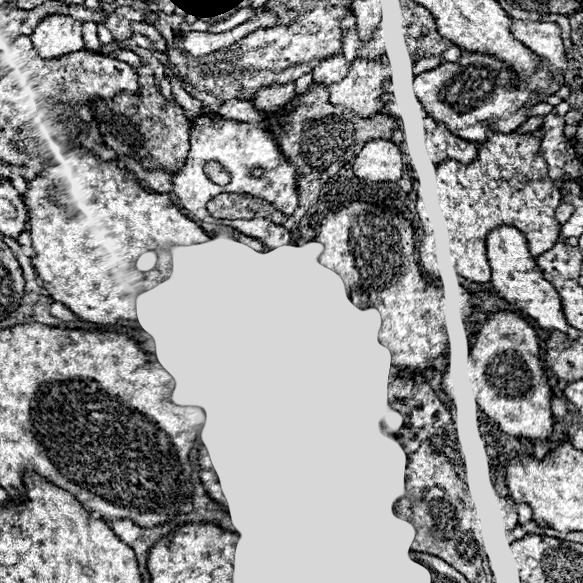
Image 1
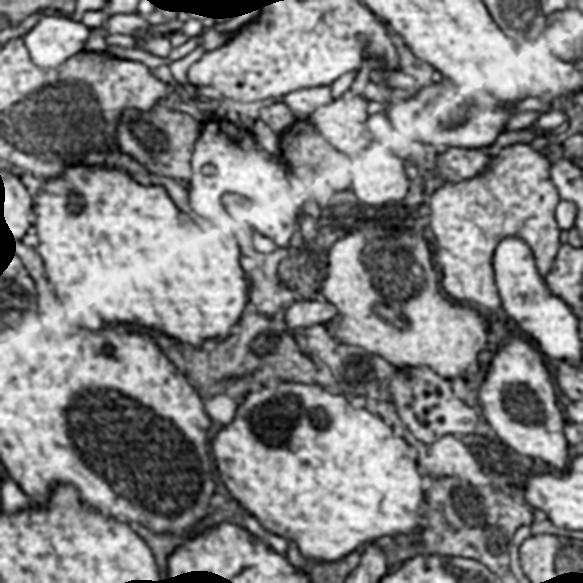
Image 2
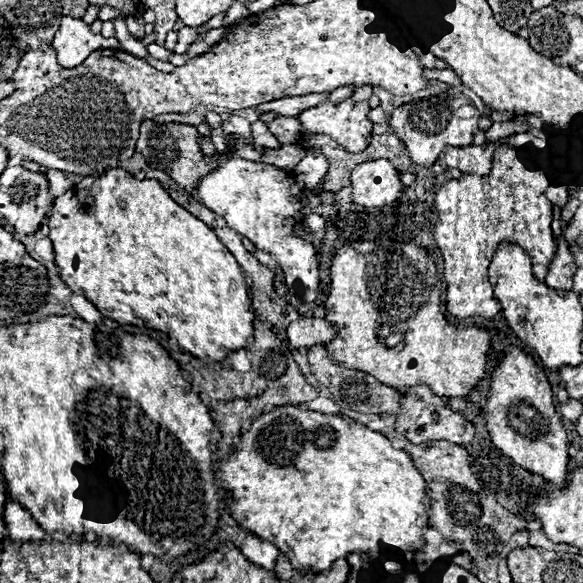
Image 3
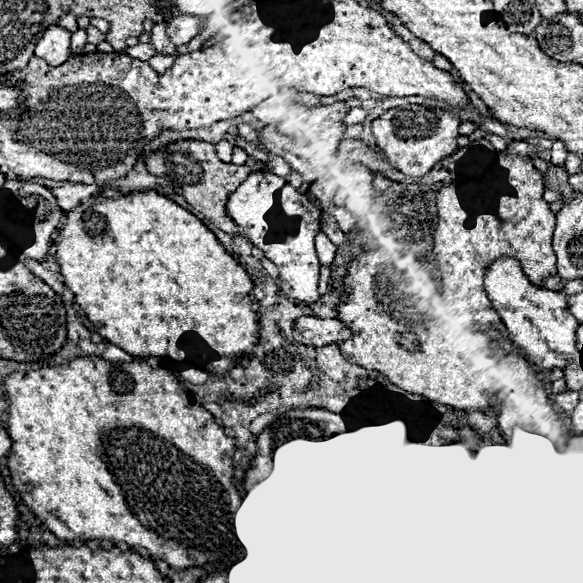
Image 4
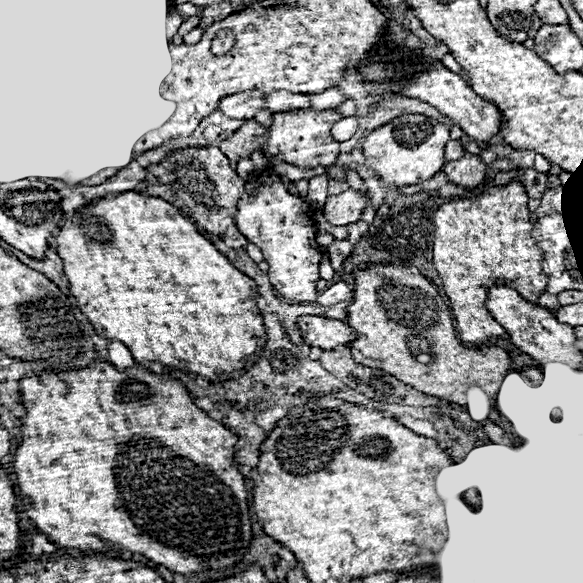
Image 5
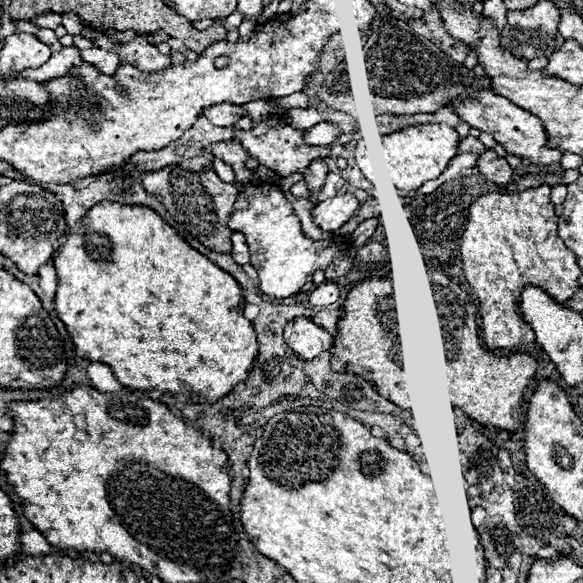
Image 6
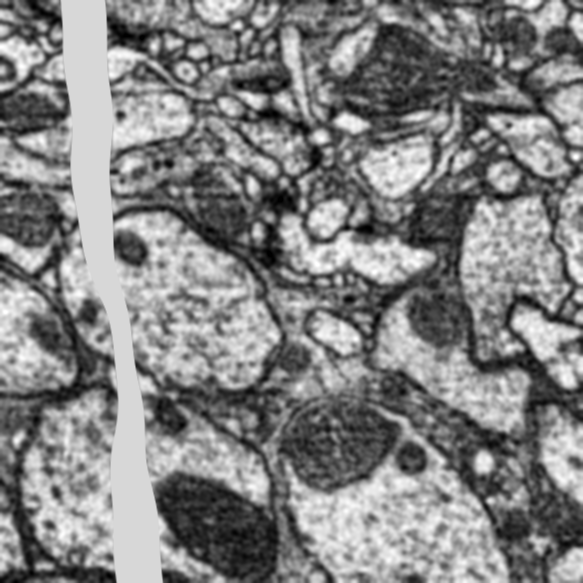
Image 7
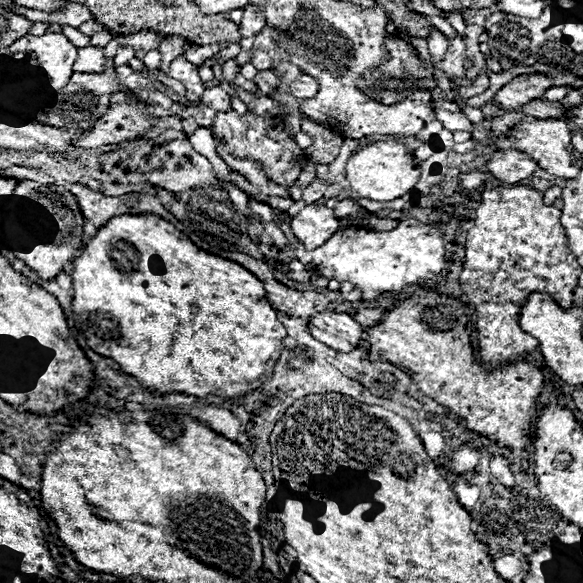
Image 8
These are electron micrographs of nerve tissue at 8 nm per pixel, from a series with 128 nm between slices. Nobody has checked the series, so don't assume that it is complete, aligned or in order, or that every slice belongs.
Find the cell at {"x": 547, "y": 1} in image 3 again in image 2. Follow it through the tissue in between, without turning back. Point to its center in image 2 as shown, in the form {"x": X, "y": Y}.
{"x": 551, "y": 3}

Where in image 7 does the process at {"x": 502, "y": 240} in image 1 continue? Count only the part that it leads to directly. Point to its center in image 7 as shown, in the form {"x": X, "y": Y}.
{"x": 556, "y": 345}

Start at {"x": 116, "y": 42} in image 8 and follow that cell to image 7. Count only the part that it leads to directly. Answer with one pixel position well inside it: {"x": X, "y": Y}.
{"x": 172, "y": 43}

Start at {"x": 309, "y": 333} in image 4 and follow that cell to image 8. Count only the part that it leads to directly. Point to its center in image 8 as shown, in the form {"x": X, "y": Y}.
{"x": 335, "y": 330}

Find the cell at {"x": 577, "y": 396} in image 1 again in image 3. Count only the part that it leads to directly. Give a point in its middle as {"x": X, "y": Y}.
{"x": 572, "y": 409}

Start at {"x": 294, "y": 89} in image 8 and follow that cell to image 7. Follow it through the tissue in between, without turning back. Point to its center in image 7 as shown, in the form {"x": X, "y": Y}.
{"x": 405, "y": 73}

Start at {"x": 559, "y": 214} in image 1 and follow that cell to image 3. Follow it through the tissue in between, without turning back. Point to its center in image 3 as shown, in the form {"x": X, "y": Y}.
{"x": 557, "y": 195}

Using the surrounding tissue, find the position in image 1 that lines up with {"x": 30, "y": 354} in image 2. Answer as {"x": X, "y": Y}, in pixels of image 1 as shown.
{"x": 11, "y": 359}

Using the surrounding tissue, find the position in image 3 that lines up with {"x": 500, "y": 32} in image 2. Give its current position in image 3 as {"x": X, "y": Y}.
{"x": 493, "y": 22}

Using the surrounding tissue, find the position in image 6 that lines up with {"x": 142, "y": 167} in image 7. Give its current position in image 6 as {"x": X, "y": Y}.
{"x": 116, "y": 171}

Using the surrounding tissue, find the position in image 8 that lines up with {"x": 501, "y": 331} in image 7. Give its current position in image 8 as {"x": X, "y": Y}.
{"x": 507, "y": 317}

